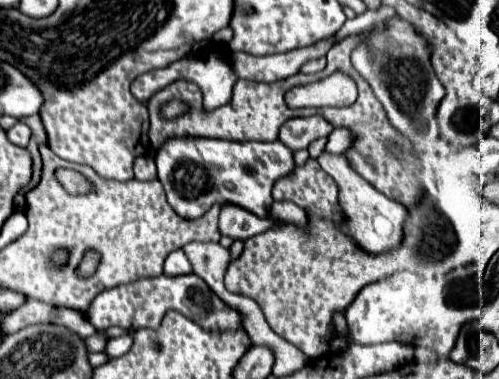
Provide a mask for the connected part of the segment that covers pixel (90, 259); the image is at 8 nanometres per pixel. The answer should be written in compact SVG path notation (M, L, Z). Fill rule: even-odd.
M89 250L84 254L77 273L82 277L91 276L97 269L100 262L100 254Z

